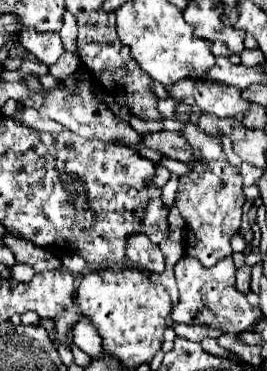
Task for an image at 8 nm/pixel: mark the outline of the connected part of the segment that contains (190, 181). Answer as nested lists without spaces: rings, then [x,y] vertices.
[[[191,121],[185,123],[181,135],[197,155],[197,159],[189,163],[189,173],[179,177],[179,189],[175,197],[175,205],[187,223],[185,253],[201,261],[201,265],[211,267],[223,257],[231,255],[229,239],[235,235],[235,231],[241,225],[241,213],[245,203],[245,197],[241,193],[243,183],[241,183],[239,169],[229,165],[221,141],[217,137],[199,131],[197,123]]]

